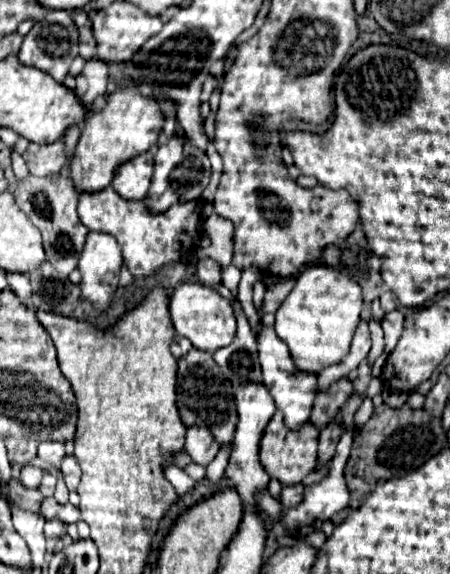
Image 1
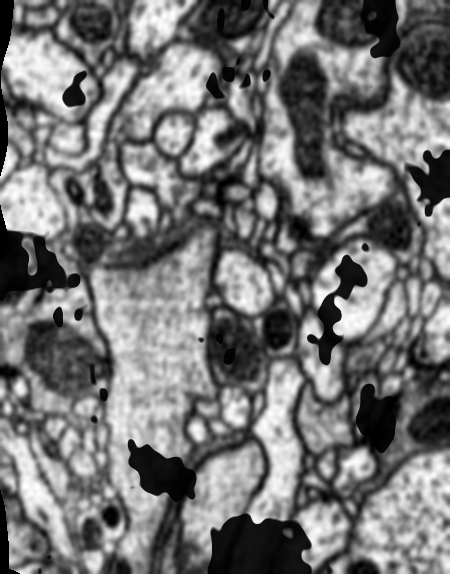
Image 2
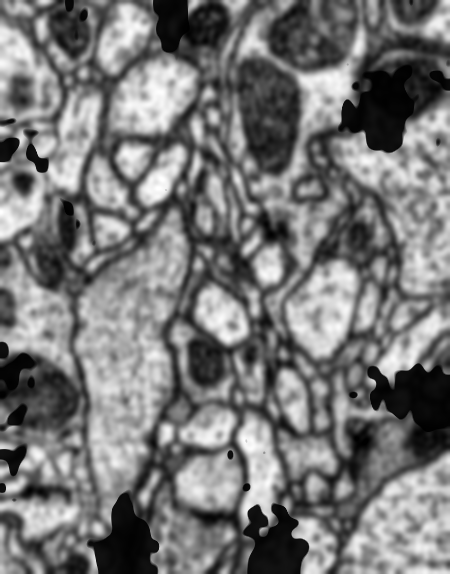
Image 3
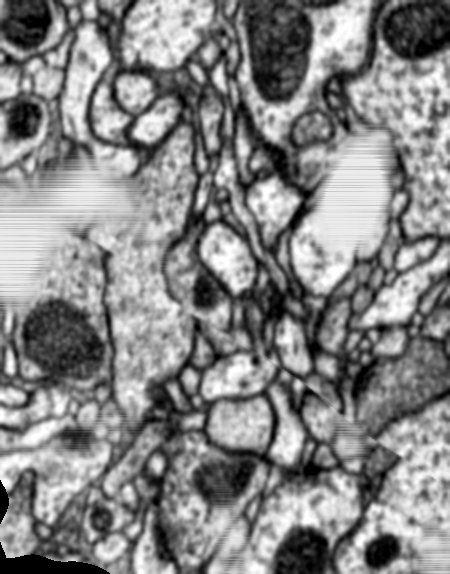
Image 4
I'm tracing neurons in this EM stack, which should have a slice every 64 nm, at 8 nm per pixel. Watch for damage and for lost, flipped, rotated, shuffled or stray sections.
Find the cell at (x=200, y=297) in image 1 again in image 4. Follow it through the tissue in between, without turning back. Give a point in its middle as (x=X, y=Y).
(x=227, y=255)

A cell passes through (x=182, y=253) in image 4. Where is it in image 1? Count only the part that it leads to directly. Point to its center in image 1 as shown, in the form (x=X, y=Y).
(x=205, y=397)

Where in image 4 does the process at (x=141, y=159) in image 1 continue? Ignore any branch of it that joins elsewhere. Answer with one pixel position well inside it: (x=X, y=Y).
(x=135, y=92)

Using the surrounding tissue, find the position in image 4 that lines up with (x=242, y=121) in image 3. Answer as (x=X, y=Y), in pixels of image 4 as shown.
(x=248, y=57)

